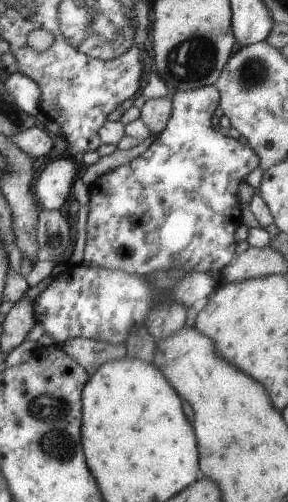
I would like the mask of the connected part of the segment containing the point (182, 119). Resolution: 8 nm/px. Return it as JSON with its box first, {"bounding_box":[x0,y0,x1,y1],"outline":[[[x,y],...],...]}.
{"bounding_box":[81,86,258,276],"outline":[[[211,86],[200,87],[192,90],[177,90],[171,97],[172,110],[166,126],[157,134],[155,140],[137,157],[128,163],[119,165],[113,170],[100,175],[88,185],[89,209],[86,220],[86,240],[83,248],[81,263],[85,266],[95,266],[110,270],[121,270],[128,274],[146,276],[151,272],[166,270],[169,268],[181,268],[188,272],[220,271],[233,260],[235,251],[235,229],[241,223],[241,209],[237,192],[241,180],[245,180],[247,174],[258,165],[256,153],[239,140],[226,136],[222,130],[211,129],[209,119],[218,104],[218,91]]]}

